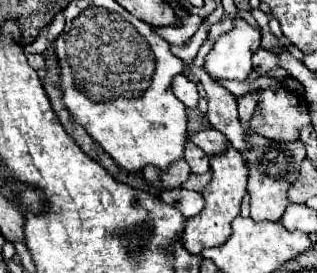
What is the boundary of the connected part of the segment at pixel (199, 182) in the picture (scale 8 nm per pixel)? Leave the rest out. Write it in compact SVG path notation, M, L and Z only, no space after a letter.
M211 169L207 171L207 173L203 173L203 175L189 175L189 181L185 183L185 187L187 189L203 189L207 183L211 181Z

